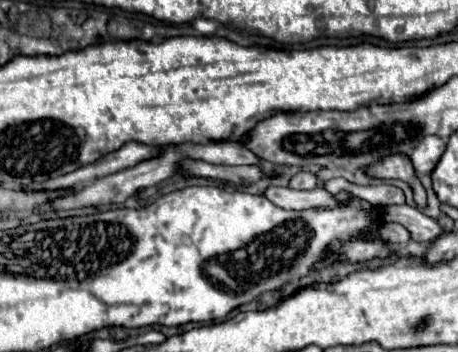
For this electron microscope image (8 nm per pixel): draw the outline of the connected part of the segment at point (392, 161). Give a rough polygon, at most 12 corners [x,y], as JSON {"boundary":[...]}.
{"boundary":[[385,157],[367,167],[371,177],[403,179],[413,187],[417,207],[427,195],[407,157]]}

